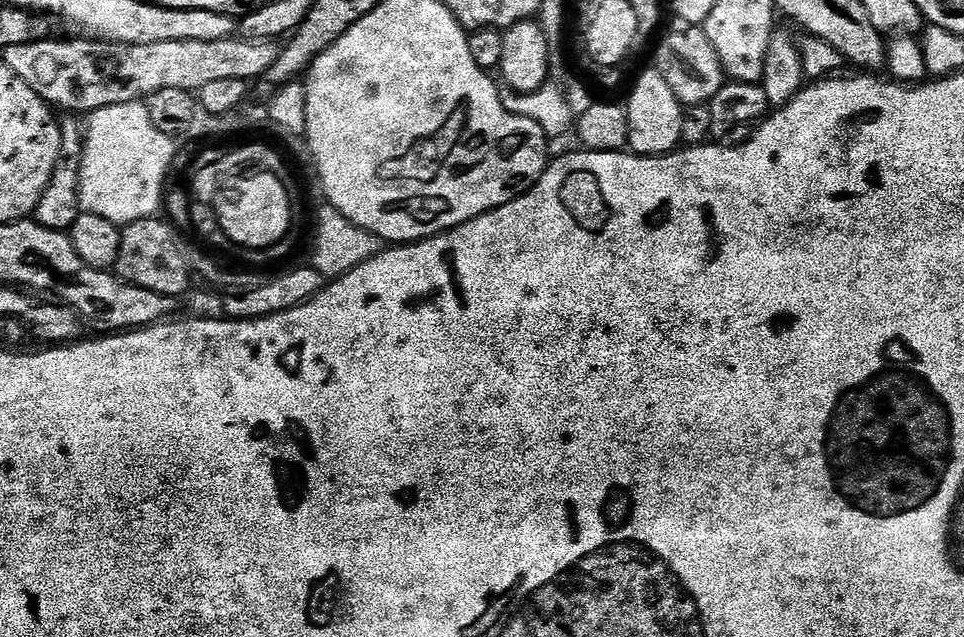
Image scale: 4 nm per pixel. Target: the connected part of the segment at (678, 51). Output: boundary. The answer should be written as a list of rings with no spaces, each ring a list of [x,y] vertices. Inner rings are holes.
[[[684,26],[681,32],[672,32],[656,48],[656,64],[654,70],[666,78],[666,86],[674,90],[674,98],[678,98],[681,106],[709,105],[722,90],[726,77],[722,70],[722,62],[718,62],[718,53],[706,38],[703,27]]]

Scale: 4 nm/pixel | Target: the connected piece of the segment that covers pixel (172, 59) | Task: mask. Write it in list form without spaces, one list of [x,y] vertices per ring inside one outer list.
[[[45,38],[29,44],[19,44],[3,49],[2,62],[22,82],[26,82],[53,109],[65,108],[68,114],[87,114],[102,110],[102,106],[114,106],[122,102],[144,102],[158,90],[186,90],[199,93],[202,86],[225,78],[242,78],[259,81],[280,57],[281,45],[274,40],[171,40],[170,42],[146,42],[145,44],[110,44],[103,40],[75,38],[76,40],[52,40]]]

